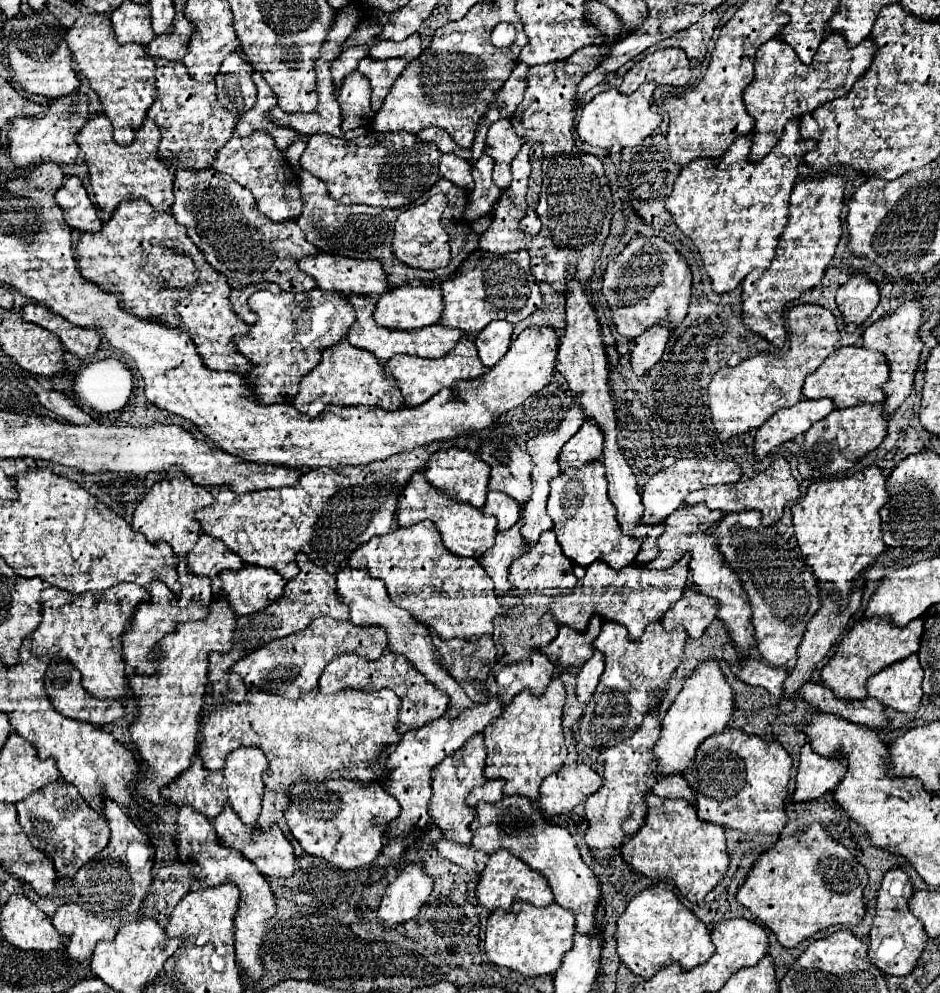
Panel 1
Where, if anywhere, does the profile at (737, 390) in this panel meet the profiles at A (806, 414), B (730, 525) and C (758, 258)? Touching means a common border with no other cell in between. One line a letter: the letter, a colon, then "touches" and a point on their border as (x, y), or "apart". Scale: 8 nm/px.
A: touches (775, 412)
B: apart
C: apart

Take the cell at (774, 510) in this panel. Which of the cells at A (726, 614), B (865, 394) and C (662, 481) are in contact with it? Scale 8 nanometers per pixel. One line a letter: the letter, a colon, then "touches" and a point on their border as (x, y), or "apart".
A: touches (705, 506)
B: apart
C: touches (710, 486)

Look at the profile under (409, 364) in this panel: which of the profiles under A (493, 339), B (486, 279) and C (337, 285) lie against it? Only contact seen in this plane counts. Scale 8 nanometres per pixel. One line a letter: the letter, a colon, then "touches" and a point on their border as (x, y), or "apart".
A: touches (478, 354)
B: touches (468, 334)
C: apart

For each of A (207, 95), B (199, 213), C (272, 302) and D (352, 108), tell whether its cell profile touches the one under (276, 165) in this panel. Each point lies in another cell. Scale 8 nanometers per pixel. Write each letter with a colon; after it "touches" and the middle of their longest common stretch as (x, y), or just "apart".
A: touches (221, 146)
B: touches (252, 195)
C: apart
D: apart

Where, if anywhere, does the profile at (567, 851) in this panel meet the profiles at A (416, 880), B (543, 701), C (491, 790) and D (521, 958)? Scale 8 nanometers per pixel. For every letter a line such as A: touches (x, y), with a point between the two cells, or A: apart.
A: apart
B: touches (521, 796)
C: touches (492, 802)
D: touches (570, 911)

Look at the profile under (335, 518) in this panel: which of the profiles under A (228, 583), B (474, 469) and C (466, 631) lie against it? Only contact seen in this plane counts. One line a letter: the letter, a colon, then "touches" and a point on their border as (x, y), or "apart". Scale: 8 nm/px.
A: touches (269, 568)
B: touches (426, 461)
C: touches (366, 542)

